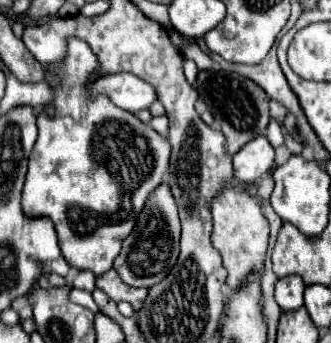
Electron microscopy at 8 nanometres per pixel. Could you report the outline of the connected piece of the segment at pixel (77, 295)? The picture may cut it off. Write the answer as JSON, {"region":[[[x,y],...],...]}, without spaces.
{"region":[[[74,288],[74,290],[70,292],[69,298],[74,304],[80,304],[80,306],[92,310],[94,314],[100,312],[98,306],[96,306],[96,302],[94,302],[94,298],[92,298],[92,294],[88,294],[88,292],[84,292],[84,290],[76,290],[76,288]]]}

